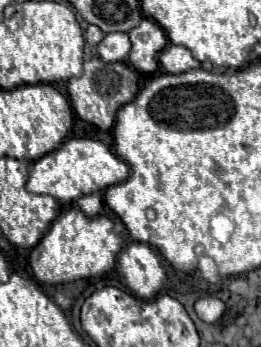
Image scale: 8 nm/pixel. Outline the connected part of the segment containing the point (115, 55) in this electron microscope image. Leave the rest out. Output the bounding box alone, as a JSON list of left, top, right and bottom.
[97,32,131,62]

